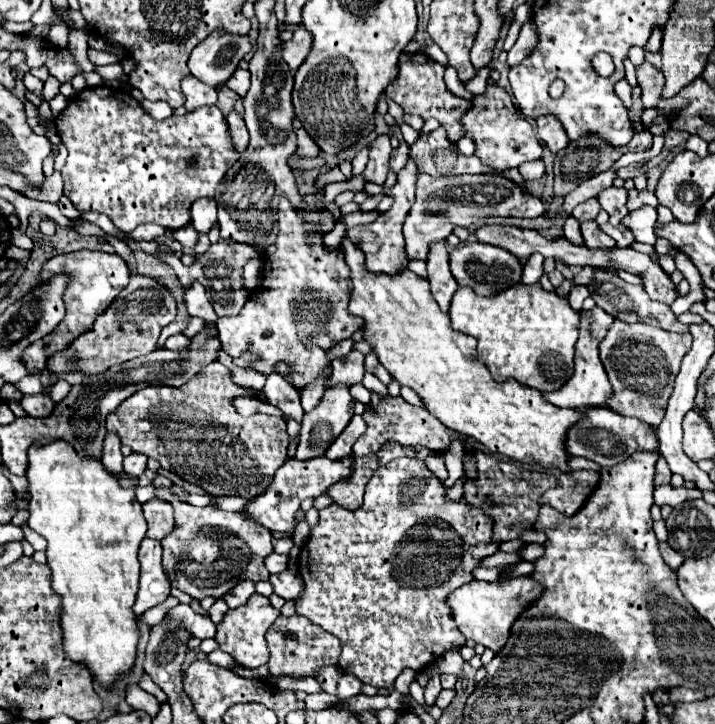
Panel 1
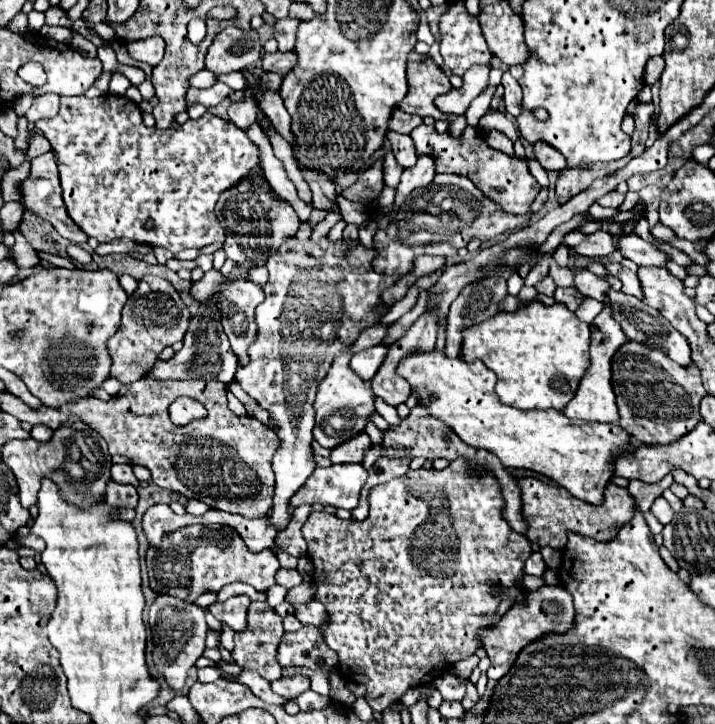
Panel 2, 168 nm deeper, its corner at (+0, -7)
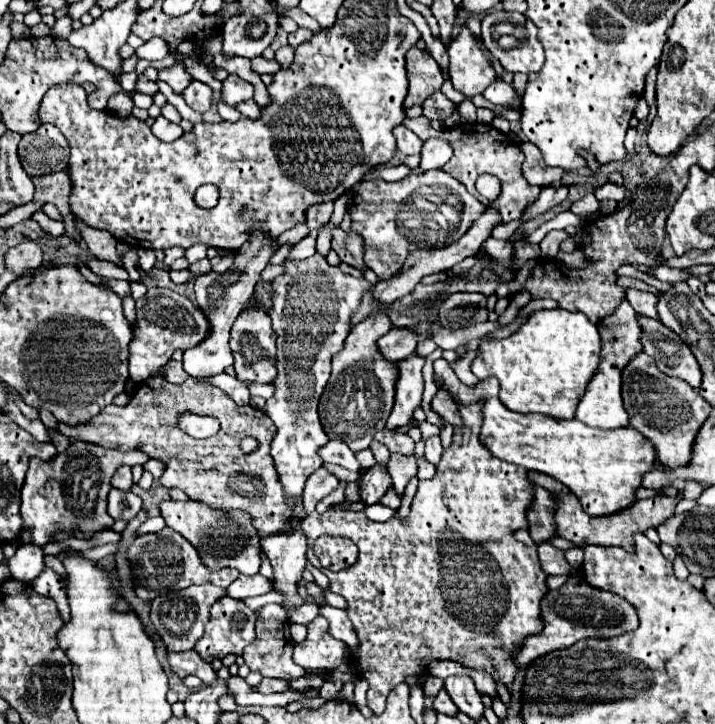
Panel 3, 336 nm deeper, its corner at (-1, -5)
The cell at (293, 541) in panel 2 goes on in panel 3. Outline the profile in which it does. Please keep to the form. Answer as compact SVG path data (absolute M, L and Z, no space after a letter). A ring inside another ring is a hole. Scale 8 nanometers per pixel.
M319 467L307 479L307 485L305 485L305 491L303 491L303 507L305 507L305 511L311 513L315 509L315 505L319 503L319 499L329 495L333 489L337 489L337 485L339 485L339 479L333 473L329 473L325 467Z

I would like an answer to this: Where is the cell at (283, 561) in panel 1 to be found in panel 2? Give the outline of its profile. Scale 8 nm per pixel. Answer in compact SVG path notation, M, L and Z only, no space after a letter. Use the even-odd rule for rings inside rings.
M280 569L276 575L276 583L286 589L292 589L302 583L302 575L296 569Z

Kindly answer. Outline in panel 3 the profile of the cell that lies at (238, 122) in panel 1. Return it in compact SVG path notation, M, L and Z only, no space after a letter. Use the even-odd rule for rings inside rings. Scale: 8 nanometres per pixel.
M229 75L225 81L223 81L223 87L221 87L221 93L223 93L223 101L231 107L235 107L237 103L241 101L247 101L253 97L253 85L243 81L241 77L237 75Z

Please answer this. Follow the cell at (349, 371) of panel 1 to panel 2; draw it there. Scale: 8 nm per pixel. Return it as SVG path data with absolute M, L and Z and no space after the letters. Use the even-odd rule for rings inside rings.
M376 345L376 347L368 349L368 351L356 353L356 355L350 359L350 367L352 367L352 371L354 371L360 379L370 381L370 379L374 377L374 373L378 371L384 355L386 355L386 349L380 347L380 345Z

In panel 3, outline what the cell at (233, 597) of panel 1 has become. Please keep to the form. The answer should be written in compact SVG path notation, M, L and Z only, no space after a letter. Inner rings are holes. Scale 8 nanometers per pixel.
M223 597L223 601L217 601L211 607L211 619L207 621L207 629L203 637L195 643L195 651L207 663L211 663L213 659L223 659L229 653L241 655L243 649L255 639L255 621L257 621L257 613L251 611L245 603L231 597Z

